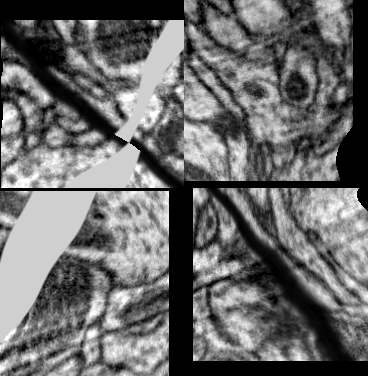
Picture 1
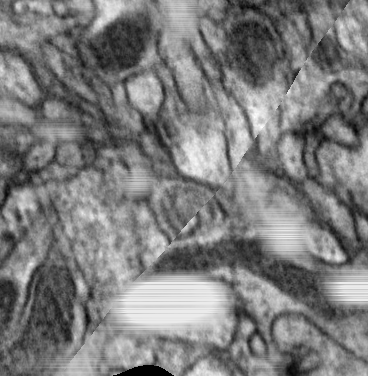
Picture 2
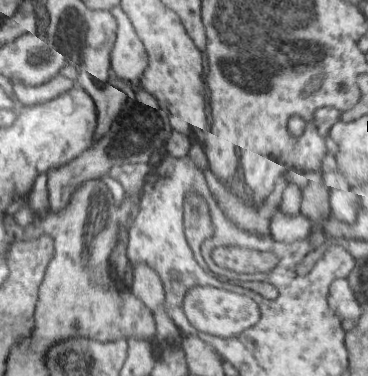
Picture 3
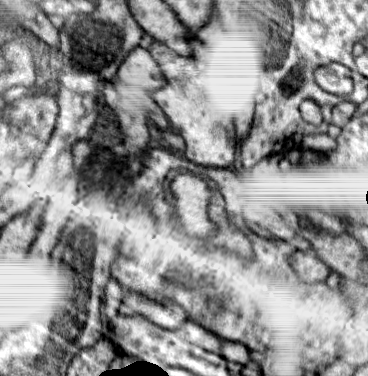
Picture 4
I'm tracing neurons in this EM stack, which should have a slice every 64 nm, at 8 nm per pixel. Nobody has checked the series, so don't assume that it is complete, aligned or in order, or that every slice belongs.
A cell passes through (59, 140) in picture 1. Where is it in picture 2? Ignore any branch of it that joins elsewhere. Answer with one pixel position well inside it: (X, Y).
(43, 151)

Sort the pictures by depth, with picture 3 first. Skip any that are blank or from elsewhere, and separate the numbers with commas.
3, 4, 2, 1

